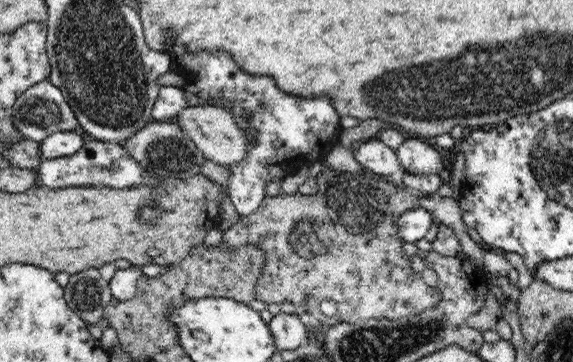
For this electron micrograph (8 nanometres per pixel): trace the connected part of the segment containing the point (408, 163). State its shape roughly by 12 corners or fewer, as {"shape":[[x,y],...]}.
{"shape":[[417,136],[395,151],[410,174],[439,174],[444,170],[436,147]]}

